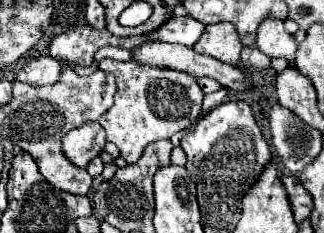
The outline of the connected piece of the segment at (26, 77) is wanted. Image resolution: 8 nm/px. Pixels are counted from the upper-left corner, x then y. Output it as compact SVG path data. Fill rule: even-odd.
M36 57L30 59L22 69L18 69L16 79L22 79L22 83L30 85L50 85L58 79L58 75L60 75L60 63L56 59Z

